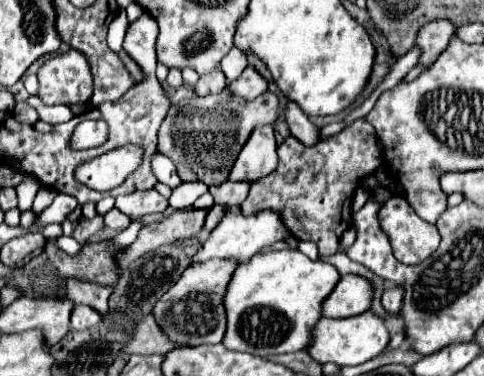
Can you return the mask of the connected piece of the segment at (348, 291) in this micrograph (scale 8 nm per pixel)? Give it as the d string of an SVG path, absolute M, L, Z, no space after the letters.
M343 275L331 295L323 301L321 315L329 319L343 319L361 315L371 305L371 285L359 275Z

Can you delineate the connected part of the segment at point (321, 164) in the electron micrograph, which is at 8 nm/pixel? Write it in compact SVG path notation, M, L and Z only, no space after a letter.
M361 117L341 133L319 141L313 147L307 147L289 135L277 147L277 155L279 167L251 185L249 197L241 203L243 215L275 211L293 237L313 241L319 247L321 257L333 255L341 233L353 225L351 199L359 181L381 165L381 151L375 141L373 125Z

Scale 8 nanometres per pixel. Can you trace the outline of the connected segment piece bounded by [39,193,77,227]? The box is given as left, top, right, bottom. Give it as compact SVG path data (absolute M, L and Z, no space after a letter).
M59 193L57 199L39 215L39 227L47 223L63 223L67 215L77 207L77 199Z

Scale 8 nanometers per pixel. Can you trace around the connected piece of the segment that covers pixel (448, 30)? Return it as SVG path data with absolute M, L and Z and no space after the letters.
M435 19L435 21L425 23L417 33L417 47L421 49L419 65L429 67L447 47L449 37L453 33L455 33L455 27L447 19Z

